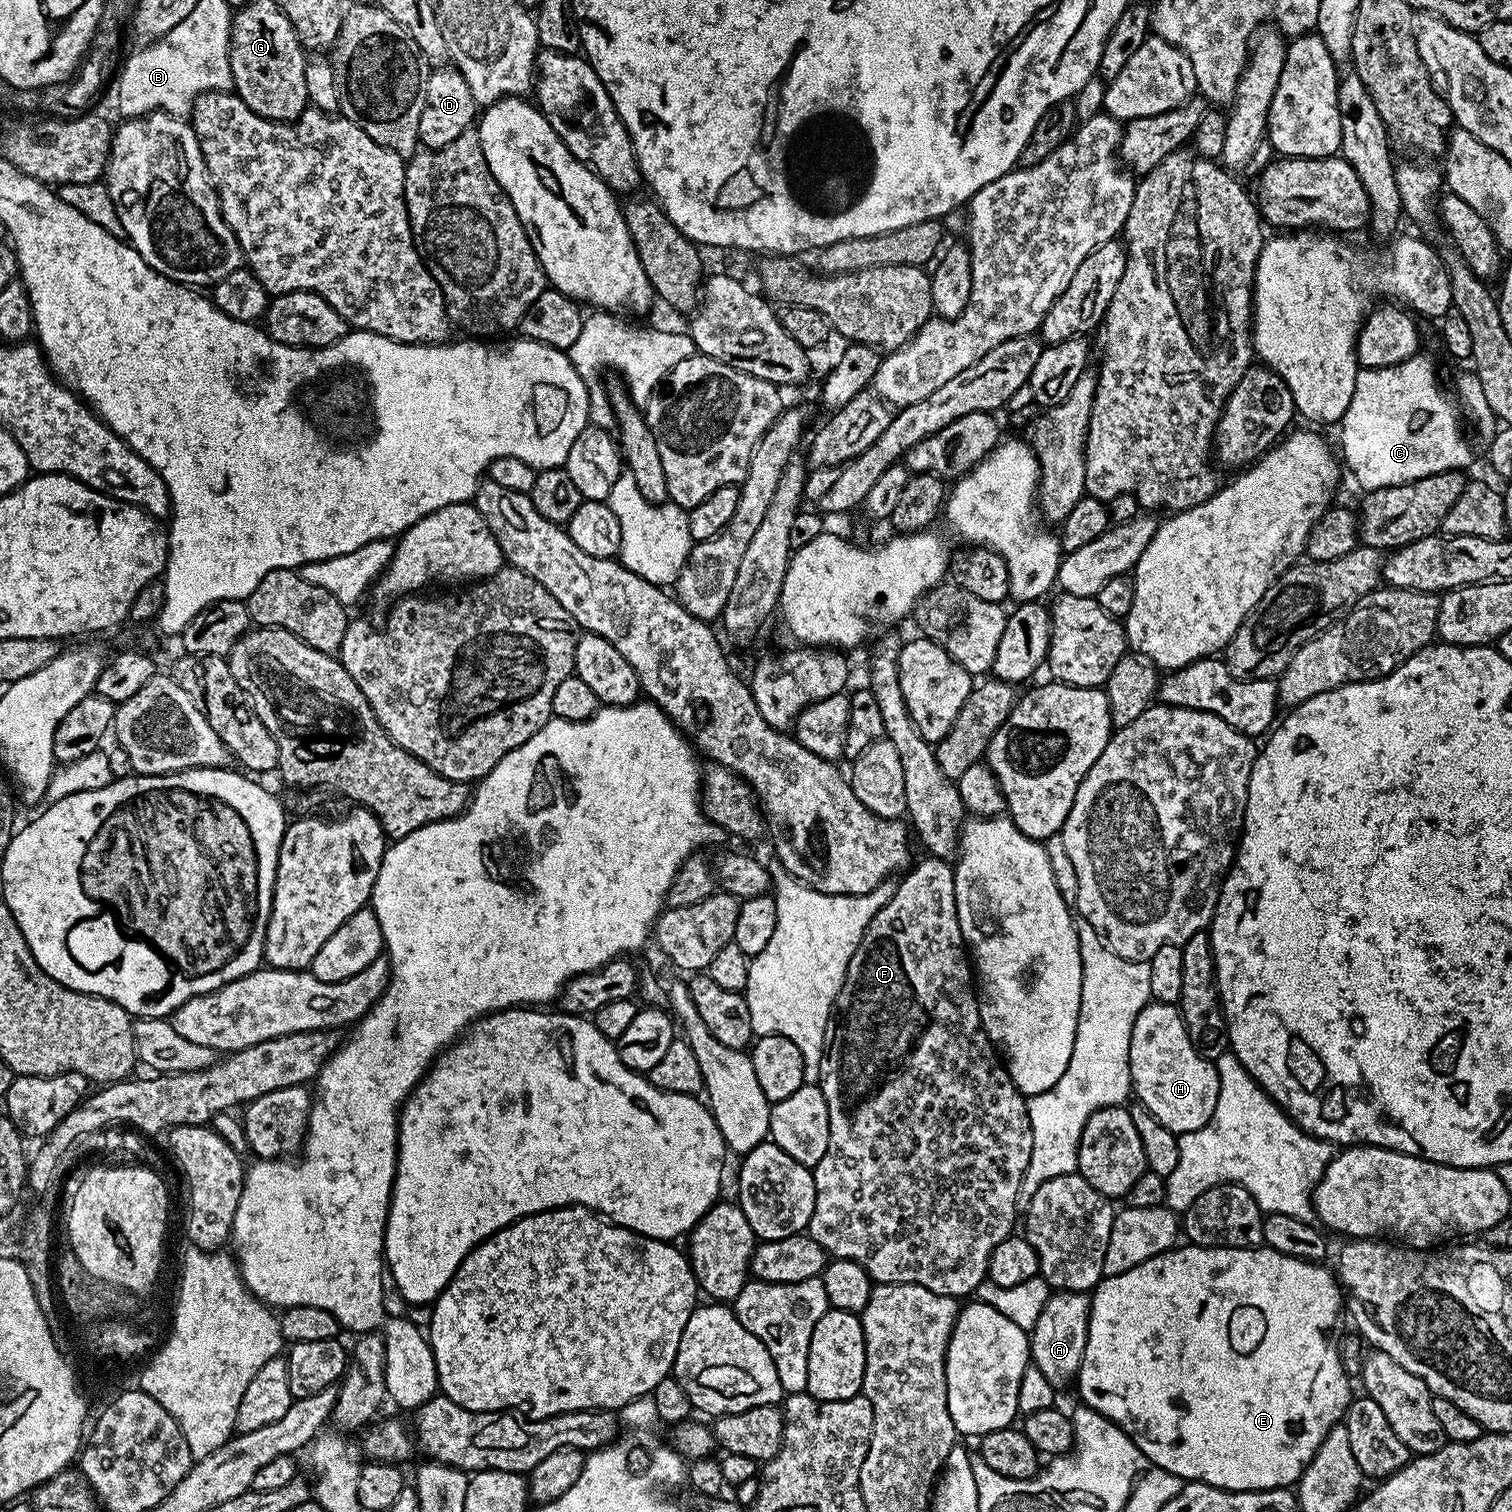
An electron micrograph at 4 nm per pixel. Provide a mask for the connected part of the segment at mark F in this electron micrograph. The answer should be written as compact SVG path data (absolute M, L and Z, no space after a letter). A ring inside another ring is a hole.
M925 858L920 865L909 867L896 885L894 898L874 914L864 931L859 946L848 963L844 985L836 995L832 1010L830 1031L826 1037L824 1057L820 1063L819 1088L829 1108L829 1144L822 1160L816 1164L812 1177L816 1201L808 1228L810 1234L836 1258L851 1254L876 1284L917 1284L946 1294L971 1297L988 1274L990 1254L996 1245L1013 1235L1018 1224L1018 1186L1024 1177L1032 1153L1032 1127L1028 1117L1026 1097L1014 1086L1004 1067L998 1049L984 1033L980 1021L980 1001L974 987L974 968L966 951L964 935L958 922L956 909L956 873L946 860Z

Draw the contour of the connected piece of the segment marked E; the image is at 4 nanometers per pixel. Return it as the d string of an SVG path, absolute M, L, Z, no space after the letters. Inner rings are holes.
M1177 1246L1171 1252L1163 1252L1146 1262L1142 1262L1142 1266L1134 1266L1134 1270L1126 1270L1126 1274L1104 1276L1090 1296L1092 1309L1090 1310L1090 1318L1088 1319L1088 1337L1086 1338L1086 1350L1082 1354L1082 1366L1080 1367L1078 1377L1078 1389L1080 1388L1080 1396L1084 1399L1085 1406L1093 1408L1098 1414L1097 1417L1114 1422L1117 1428L1121 1428L1136 1443L1138 1450L1142 1450L1142 1454L1146 1454L1146 1458L1150 1458L1150 1462L1154 1462L1162 1470L1166 1470L1170 1474L1179 1476L1181 1481L1213 1484L1216 1488L1226 1488L1230 1492L1261 1492L1267 1488L1288 1488L1289 1486L1295 1485L1299 1481L1301 1474L1306 1470L1306 1466L1314 1458L1318 1446L1322 1446L1322 1438L1326 1438L1326 1434L1330 1434L1330 1430L1335 1424L1343 1421L1344 1411L1348 1409L1350 1403L1350 1395L1348 1396L1350 1377L1342 1370L1342 1362L1336 1349L1337 1341L1334 1339L1334 1336L1332 1340L1332 1331L1336 1328L1336 1319L1339 1318L1340 1312L1342 1316L1342 1289L1337 1277L1329 1269L1328 1273L1323 1268L1324 1266L1320 1262L1299 1260L1296 1256L1287 1256L1267 1246L1261 1246L1259 1248L1198 1248L1195 1246Z

